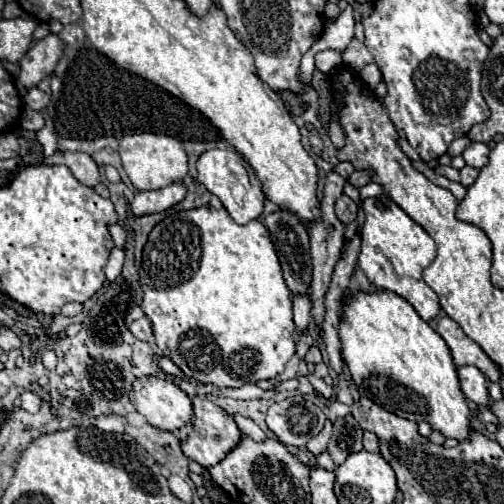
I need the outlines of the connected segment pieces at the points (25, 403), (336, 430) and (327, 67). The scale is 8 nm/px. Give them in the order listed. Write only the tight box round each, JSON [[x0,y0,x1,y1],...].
[[20,391,41,413],[327,415,363,465],[315,51,341,73]]

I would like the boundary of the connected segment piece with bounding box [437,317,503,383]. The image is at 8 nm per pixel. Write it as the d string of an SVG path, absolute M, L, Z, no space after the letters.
M443 317L437 323L437 333L445 339L445 343L447 343L449 351L451 351L453 363L457 367L461 367L461 365L475 365L483 375L487 375L489 381L499 383L503 379L501 369L485 355L485 351L473 339L469 339L463 333L463 329L453 319Z

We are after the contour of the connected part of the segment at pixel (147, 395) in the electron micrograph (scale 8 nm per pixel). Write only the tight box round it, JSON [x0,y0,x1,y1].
[131,377,193,431]

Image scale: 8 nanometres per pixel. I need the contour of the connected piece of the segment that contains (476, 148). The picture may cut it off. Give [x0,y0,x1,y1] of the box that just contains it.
[463,143,489,169]

